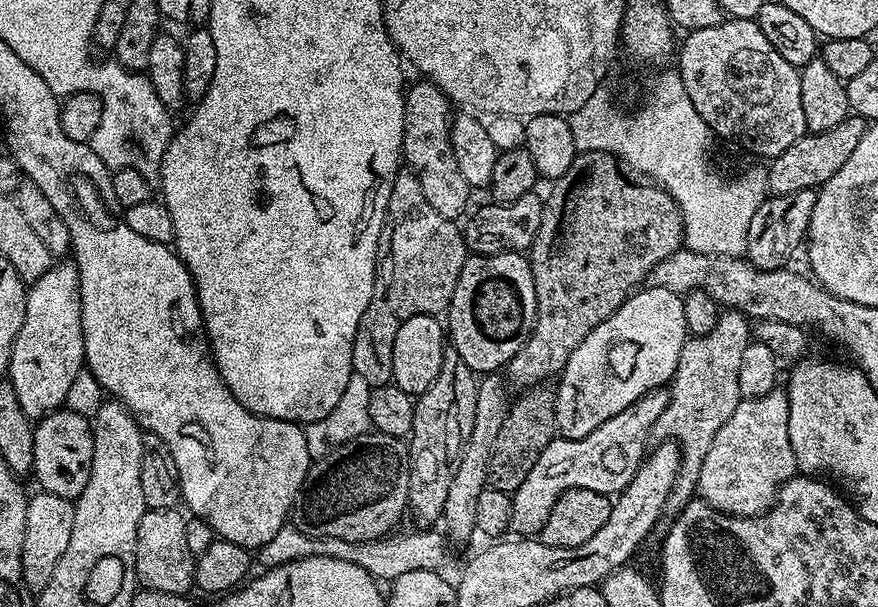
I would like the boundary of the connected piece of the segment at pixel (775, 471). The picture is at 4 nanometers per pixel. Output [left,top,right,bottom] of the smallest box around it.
[698,390,797,516]

